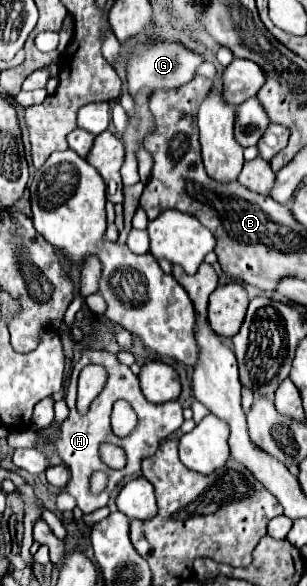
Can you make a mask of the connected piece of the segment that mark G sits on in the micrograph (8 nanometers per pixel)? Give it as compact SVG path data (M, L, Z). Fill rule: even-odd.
M172 42L140 44L140 46L136 46L136 54L128 58L128 86L130 86L130 94L136 100L136 118L130 118L130 126L128 126L126 134L122 136L124 146L126 146L126 160L124 160L124 166L120 170L124 186L132 186L132 184L138 182L136 148L138 148L138 142L142 142L144 136L154 126L154 122L150 118L150 110L148 110L148 98L150 98L150 94L154 90L158 90L158 88L176 88L176 86L182 86L182 84L190 82L194 78L194 70L200 64L202 64L202 58L198 54L192 54L192 52L184 50L178 44L172 44Z

